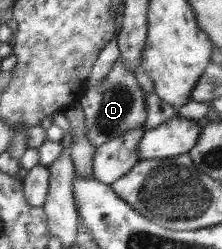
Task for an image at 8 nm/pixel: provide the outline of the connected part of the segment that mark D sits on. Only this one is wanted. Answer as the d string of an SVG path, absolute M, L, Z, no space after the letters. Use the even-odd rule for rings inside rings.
M120 56L104 81L99 86L88 88L87 93L80 99L85 116L86 136L94 148L108 143L112 138L138 125L147 127L144 90L137 82L136 75L127 72L125 66Z

